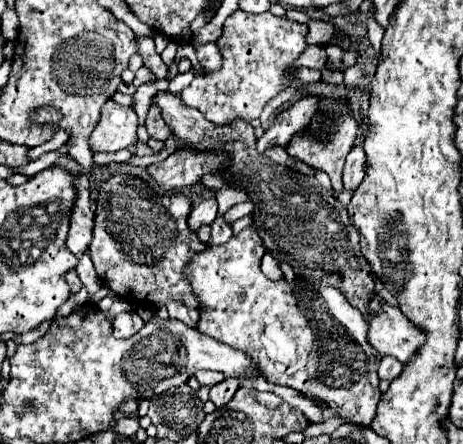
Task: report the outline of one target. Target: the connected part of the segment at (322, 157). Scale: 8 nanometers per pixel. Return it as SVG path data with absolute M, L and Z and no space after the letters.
M343 111L343 115L335 121L333 125L333 135L327 141L315 141L313 137L305 137L301 133L299 137L293 137L293 141L287 145L287 153L291 157L297 157L299 161L307 163L309 167L317 167L325 171L331 179L333 191L341 193L343 191L343 165L345 157L349 155L351 147L355 145L357 137L357 121L353 119L351 111Z

